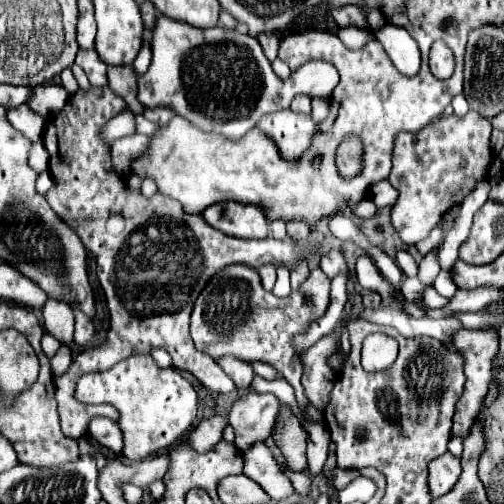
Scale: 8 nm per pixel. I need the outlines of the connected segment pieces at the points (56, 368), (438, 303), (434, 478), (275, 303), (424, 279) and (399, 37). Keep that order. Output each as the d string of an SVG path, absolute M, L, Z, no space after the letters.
M69 345L59 347L59 351L51 359L51 369L53 369L55 375L63 375L67 371L67 367L71 365L71 355L73 355L73 351L71 351Z
M427 287L427 289L423 291L423 301L425 301L425 305L429 305L431 309L443 309L443 307L449 303L449 299L447 299L447 297L441 297L441 295L435 291L435 287Z
M443 453L429 463L429 487L433 497L441 497L453 489L461 473L461 459L451 453Z
M231 265L231 269L217 273L203 289L203 295L199 295L195 301L195 309L191 313L191 335L197 349L211 355L213 359L231 355L247 363L271 363L292 385L299 407L305 409L309 400L301 385L303 369L299 355L291 347L291 339L293 335L305 333L311 321L325 313L327 305L329 281L323 277L323 271L319 267L311 271L309 279L299 287L299 291L293 291L289 297L279 299L263 289L261 277L255 269L247 269L247 265Z
M431 251L431 253L425 255L423 261L419 263L419 273L417 273L417 277L419 277L421 283L433 285L435 277L439 275L439 271L441 271L441 267L439 267L439 263L437 263L437 257L435 257L435 253Z
M385 25L381 29L369 29L377 41L385 47L389 59L397 67L397 71L405 77L411 77L419 72L421 56L415 39L395 25Z

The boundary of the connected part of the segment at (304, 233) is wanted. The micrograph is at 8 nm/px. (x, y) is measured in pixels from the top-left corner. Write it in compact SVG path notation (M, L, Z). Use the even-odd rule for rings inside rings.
M299 221L287 223L287 235L289 235L291 239L295 239L295 241L307 241L309 233L311 233L311 231L307 229L307 225L303 225L303 223L299 223Z

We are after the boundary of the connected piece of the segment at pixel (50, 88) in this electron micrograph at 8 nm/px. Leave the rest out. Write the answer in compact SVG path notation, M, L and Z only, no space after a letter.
M37 85L33 87L27 105L37 111L43 119L51 119L57 111L61 111L67 99L69 93L61 85Z

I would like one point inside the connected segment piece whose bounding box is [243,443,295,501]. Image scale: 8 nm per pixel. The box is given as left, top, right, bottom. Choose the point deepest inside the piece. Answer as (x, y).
(259, 465)

